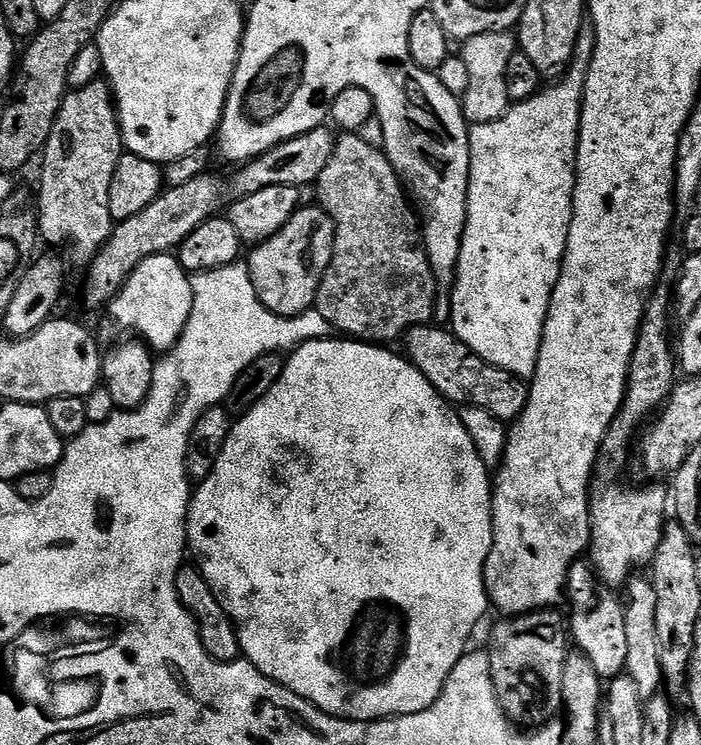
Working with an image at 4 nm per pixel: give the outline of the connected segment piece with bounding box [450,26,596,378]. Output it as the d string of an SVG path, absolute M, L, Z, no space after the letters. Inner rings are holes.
M585 26L580 32L576 43L576 55L571 61L570 67L564 73L562 79L553 88L541 87L536 95L529 100L521 100L509 107L508 113L494 122L482 122L471 125L468 129L468 141L470 142L470 182L468 183L468 213L466 214L466 230L462 238L462 254L458 258L456 267L456 283L450 289L452 301L452 318L450 331L460 339L465 346L478 358L490 362L495 368L506 370L510 374L521 378L531 378L536 373L540 347L544 337L544 324L548 321L550 310L550 298L554 294L554 286L558 282L560 267L564 261L564 251L568 241L568 231L572 221L572 199L574 198L574 186L576 185L576 143L580 137L580 111L584 101L584 83L588 77L588 64L594 54L594 34L591 27Z

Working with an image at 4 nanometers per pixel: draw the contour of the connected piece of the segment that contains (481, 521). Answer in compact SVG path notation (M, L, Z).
M329 338L326 340L310 340L307 344L301 344L287 357L282 378L266 390L266 394L261 398L249 412L244 413L233 423L230 434L226 438L226 446L222 446L222 454L214 462L214 470L205 480L199 481L195 485L188 502L188 546L187 551L194 559L195 567L200 569L202 578L210 582L210 590L214 590L214 598L226 610L226 614L236 625L236 633L240 639L240 650L243 659L248 660L266 678L278 682L286 690L298 694L308 704L313 704L321 714L334 716L337 720L386 720L393 716L409 716L418 714L426 710L442 694L446 678L458 666L458 662L469 651L468 639L472 636L472 631L480 624L480 619L484 616L484 611L489 611L490 601L488 592L484 588L484 567L486 558L490 554L492 545L492 494L494 491L493 481L490 479L490 469L478 458L478 450L466 434L466 426L462 426L460 413L453 405L445 400L444 395L426 377L412 365L412 361L403 355L395 356L384 346L377 346L372 342L361 342L356 338Z

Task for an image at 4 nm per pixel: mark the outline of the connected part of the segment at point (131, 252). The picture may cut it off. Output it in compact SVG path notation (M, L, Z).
M321 126L306 134L298 134L293 140L274 146L257 160L239 165L229 180L205 174L182 186L165 187L160 197L146 206L146 210L138 210L138 214L119 221L108 241L92 257L87 265L88 277L84 280L85 306L107 309L139 264L151 256L175 253L180 244L186 242L198 226L202 226L202 222L223 213L233 200L250 198L250 194L258 194L258 190L266 190L266 186L294 186L304 190L307 184L308 187L315 185L336 149L337 137L332 136L331 131L331 127Z

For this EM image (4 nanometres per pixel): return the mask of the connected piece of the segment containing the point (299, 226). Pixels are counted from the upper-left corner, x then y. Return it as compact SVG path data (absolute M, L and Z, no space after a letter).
M301 206L278 234L251 249L252 257L246 260L246 267L258 298L271 312L297 316L315 305L318 286L330 266L335 233L334 222L323 208Z

